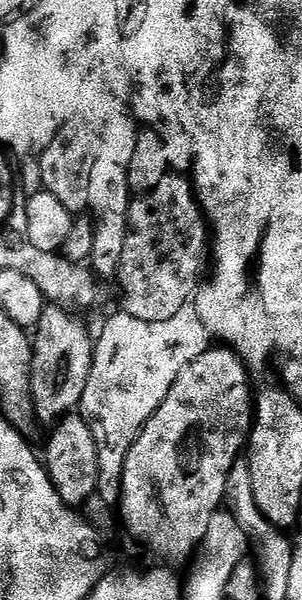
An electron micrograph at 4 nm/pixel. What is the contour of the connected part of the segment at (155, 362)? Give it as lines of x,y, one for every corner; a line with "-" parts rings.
188,303
171,319
146,321
129,312
115,313
97,333
93,367
85,383
80,414
93,433
98,457
96,494
105,505
118,506
123,493
123,469
128,452
145,423
173,387
181,369
212,344
194,304

